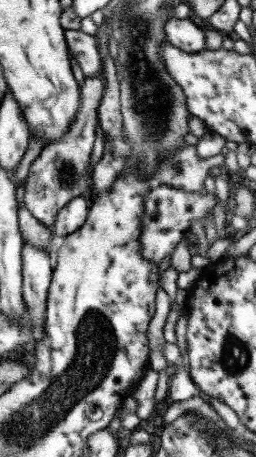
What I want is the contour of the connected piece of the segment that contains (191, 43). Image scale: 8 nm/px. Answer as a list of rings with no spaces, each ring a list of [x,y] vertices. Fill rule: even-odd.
[[[176,17],[164,22],[166,41],[185,53],[199,53],[206,49],[205,30],[194,22]]]

